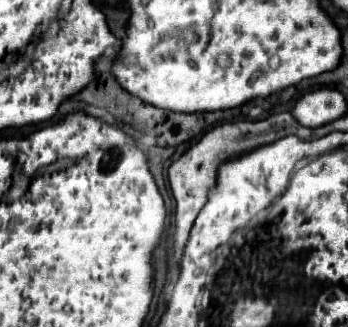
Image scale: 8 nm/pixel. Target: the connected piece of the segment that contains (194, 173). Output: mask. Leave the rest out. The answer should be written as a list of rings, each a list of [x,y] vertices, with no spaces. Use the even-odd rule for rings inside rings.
[[[274,114],[266,120],[258,120],[258,122],[234,122],[234,124],[222,124],[216,126],[214,130],[210,130],[198,144],[194,144],[184,156],[180,156],[170,168],[168,168],[168,182],[176,200],[176,244],[174,250],[178,254],[178,260],[182,260],[184,248],[186,248],[186,240],[190,236],[190,230],[194,226],[194,220],[198,216],[198,212],[204,208],[204,204],[208,202],[208,194],[210,190],[214,190],[216,182],[218,182],[218,168],[220,164],[232,160],[234,156],[242,156],[248,154],[260,146],[272,144],[284,136],[300,136],[302,140],[314,140],[316,138],[316,130],[302,126],[300,122],[296,122],[296,118],[292,114]]]

